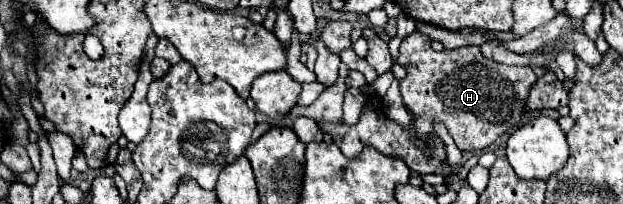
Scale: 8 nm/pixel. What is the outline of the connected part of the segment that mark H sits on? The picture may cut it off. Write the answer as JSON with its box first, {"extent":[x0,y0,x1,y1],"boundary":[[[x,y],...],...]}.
{"extent":[397,30,537,152],"boundary":[[[419,30],[407,34],[399,46],[397,64],[407,70],[407,76],[399,82],[399,90],[403,96],[405,108],[413,114],[413,126],[417,136],[427,142],[429,134],[433,134],[433,122],[443,122],[455,140],[457,148],[463,152],[477,152],[481,148],[491,146],[505,132],[517,130],[523,120],[523,102],[527,100],[527,90],[535,84],[537,76],[529,66],[507,66],[493,60],[487,60],[479,46],[463,46],[457,50],[435,52],[431,48],[431,36]]]}

